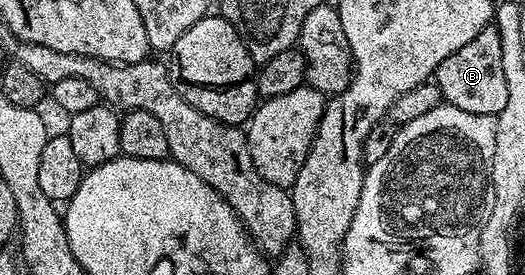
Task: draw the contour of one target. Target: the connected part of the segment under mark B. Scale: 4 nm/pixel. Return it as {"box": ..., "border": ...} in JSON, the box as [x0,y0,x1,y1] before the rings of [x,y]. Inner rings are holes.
{"box":[436,27,508,115],"border":[[[488,27],[472,39],[472,43],[464,43],[460,51],[452,51],[444,63],[440,63],[436,74],[436,84],[442,92],[442,100],[452,107],[460,107],[460,111],[472,111],[472,115],[497,115],[504,111],[504,106],[508,104],[508,83],[504,79],[504,54],[500,47],[500,35],[498,30]]]}

